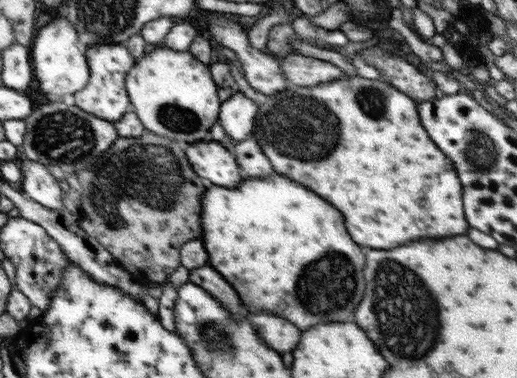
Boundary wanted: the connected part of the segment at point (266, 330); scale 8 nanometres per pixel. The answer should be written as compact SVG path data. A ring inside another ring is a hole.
M253 314L254 316L250 316L250 324L268 348L274 349L280 355L292 351L300 338L300 332L290 322L272 314Z

